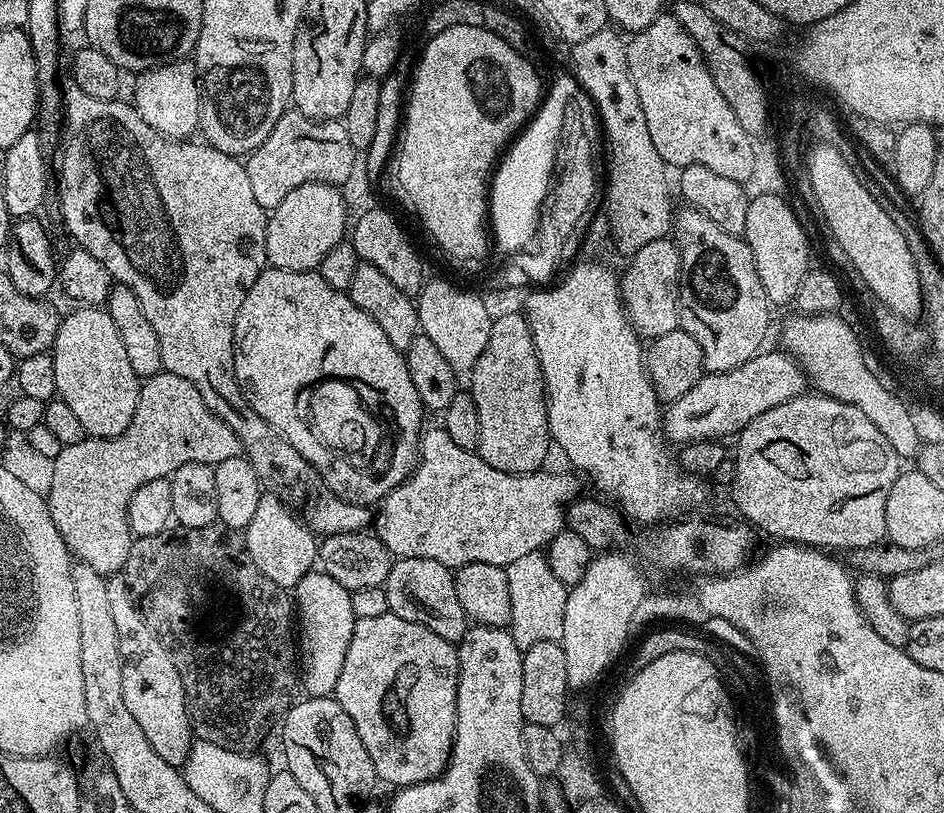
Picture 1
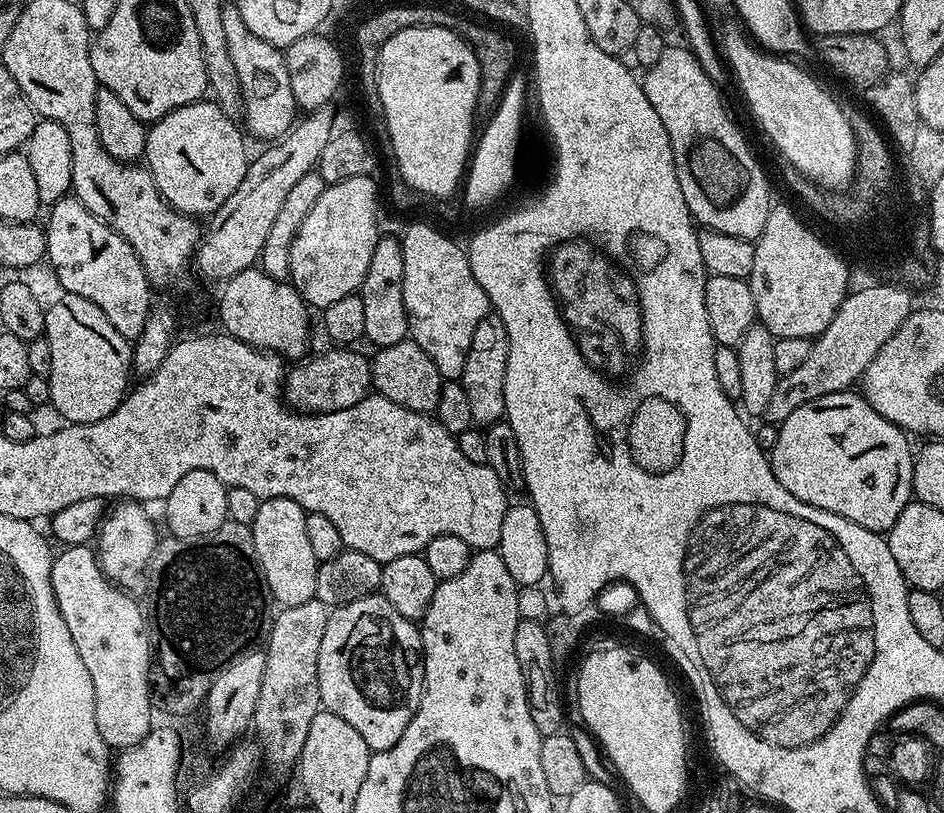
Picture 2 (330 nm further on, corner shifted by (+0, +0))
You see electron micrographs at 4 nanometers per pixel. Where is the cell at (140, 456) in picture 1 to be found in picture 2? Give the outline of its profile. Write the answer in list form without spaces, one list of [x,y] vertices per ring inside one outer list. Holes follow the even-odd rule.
[[[332,346],[329,347],[329,352],[320,352],[317,356],[312,357],[310,360],[305,359],[303,362],[305,364],[300,364],[297,368],[289,367],[287,369],[286,375],[284,377],[284,387],[282,389],[282,395],[285,404],[288,405],[289,409],[295,410],[301,414],[315,414],[317,412],[337,412],[338,410],[346,410],[347,408],[353,408],[358,402],[362,402],[364,397],[369,395],[370,389],[372,388],[372,365],[370,363],[369,357],[363,356],[362,353],[356,352],[360,350],[349,350],[344,346]]]

